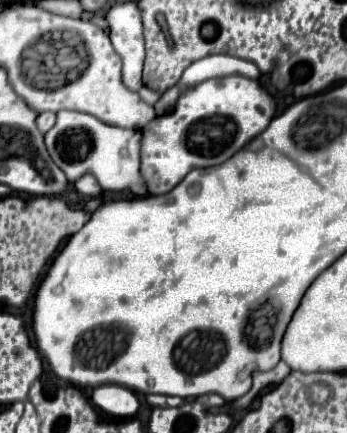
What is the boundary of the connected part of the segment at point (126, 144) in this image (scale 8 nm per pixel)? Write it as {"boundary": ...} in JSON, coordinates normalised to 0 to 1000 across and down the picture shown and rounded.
{"boundary":[[[173,256],[161,289],[133,307],[133,339],[202,423],[242,400],[265,400],[305,441],[375,436],[386,450],[421,450],[421,418],[403,404],[403,316],[409,303],[398,298],[320,291],[254,261]]]}

